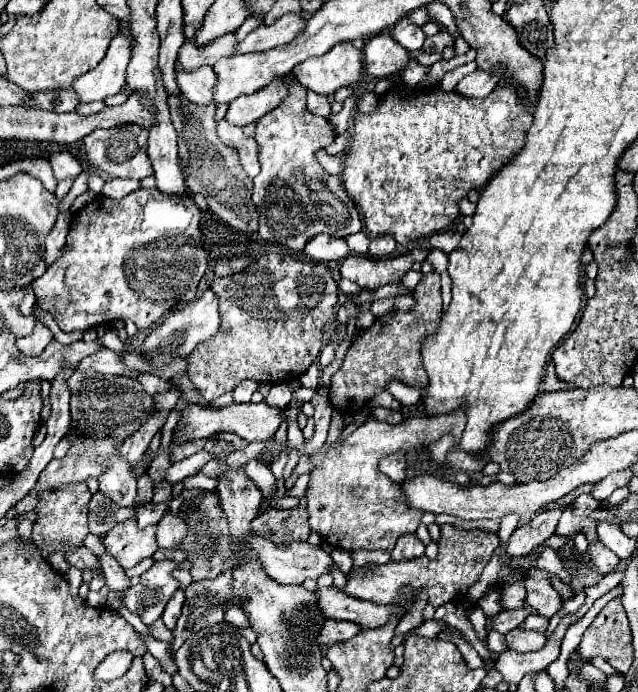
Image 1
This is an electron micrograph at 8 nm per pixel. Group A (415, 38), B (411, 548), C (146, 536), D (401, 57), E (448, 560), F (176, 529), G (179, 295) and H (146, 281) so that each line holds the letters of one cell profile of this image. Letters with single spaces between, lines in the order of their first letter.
A
B
C
D
E
F
G H

